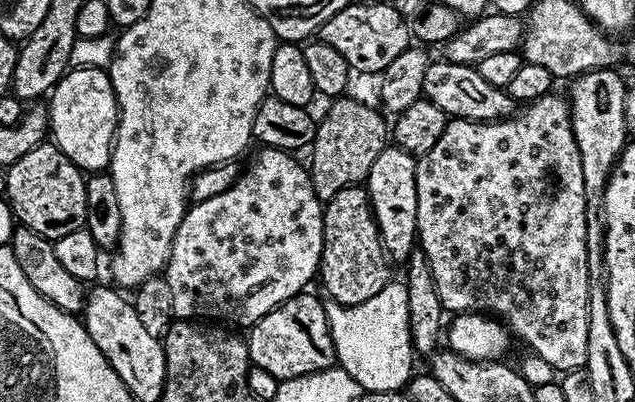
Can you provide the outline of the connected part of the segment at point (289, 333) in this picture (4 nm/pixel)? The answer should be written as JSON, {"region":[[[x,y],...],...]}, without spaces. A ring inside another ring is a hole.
{"region":[[[309,291],[299,292],[259,319],[249,329],[246,344],[250,362],[280,381],[323,371],[336,364],[326,306]]]}

